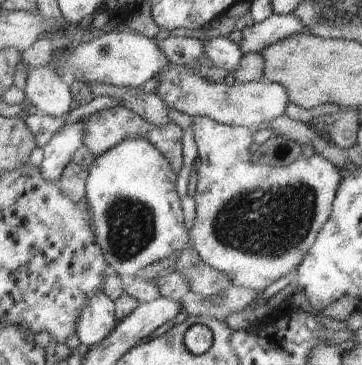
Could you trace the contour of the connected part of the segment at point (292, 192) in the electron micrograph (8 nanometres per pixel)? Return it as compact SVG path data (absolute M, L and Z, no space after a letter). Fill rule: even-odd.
M202 115L193 116L191 122L201 157L197 192L193 198L196 203L193 227L186 227L181 212L181 200L175 187L178 173L173 172L169 161L155 146L146 139L134 137L96 157L87 169L85 202L92 211L96 244L103 249L109 267L125 280L135 278L138 270L154 262L192 249L201 263L223 272L232 285L239 285L242 290L266 289L297 268L323 224L330 218L332 203L342 180L340 170L325 156L316 153L285 167L271 167L262 162L252 164L247 148L254 142L255 128L225 125Z

